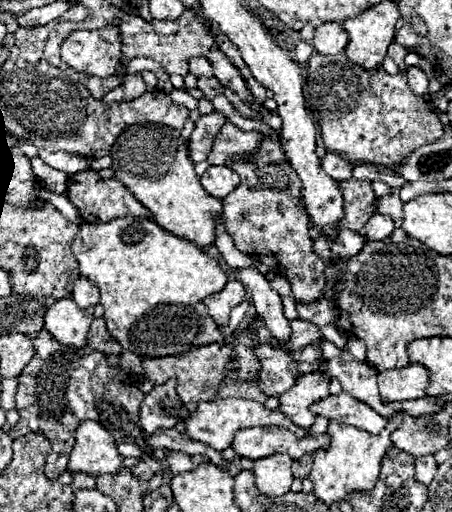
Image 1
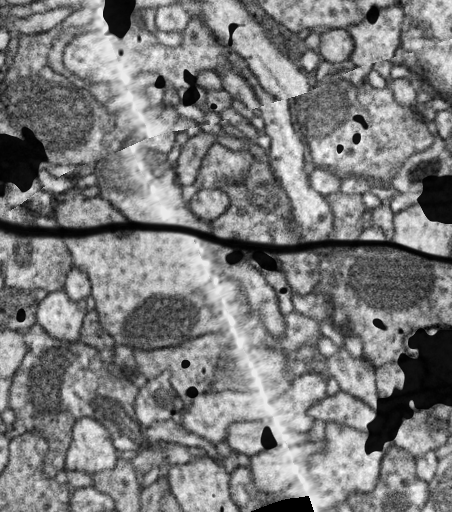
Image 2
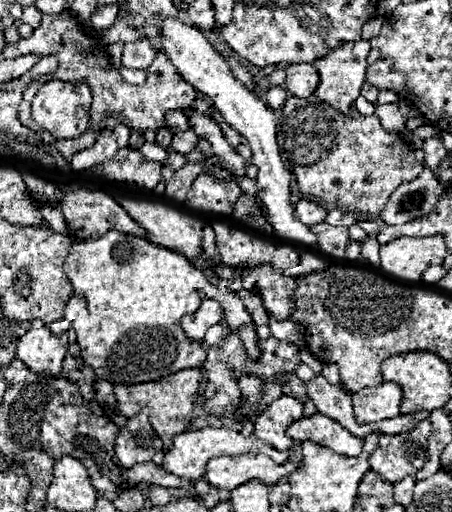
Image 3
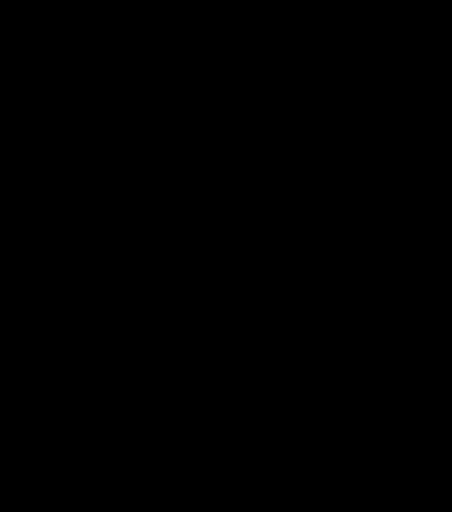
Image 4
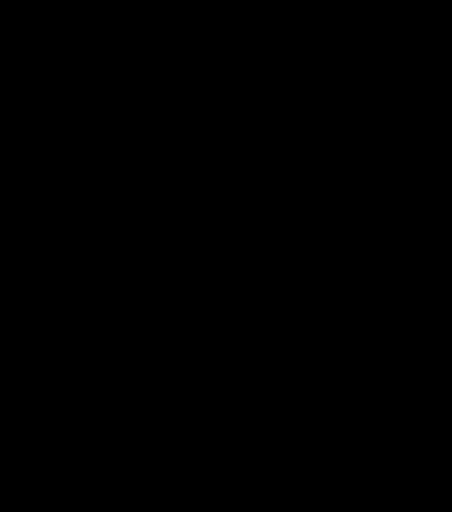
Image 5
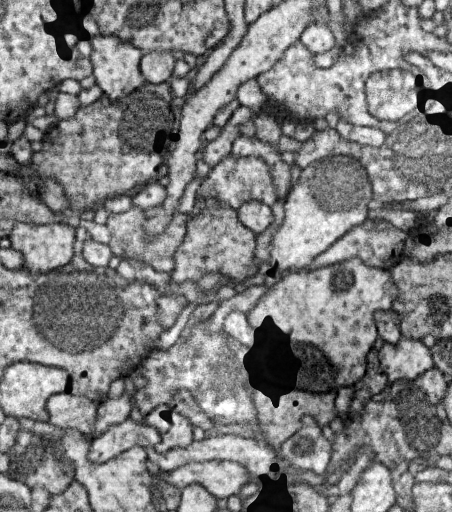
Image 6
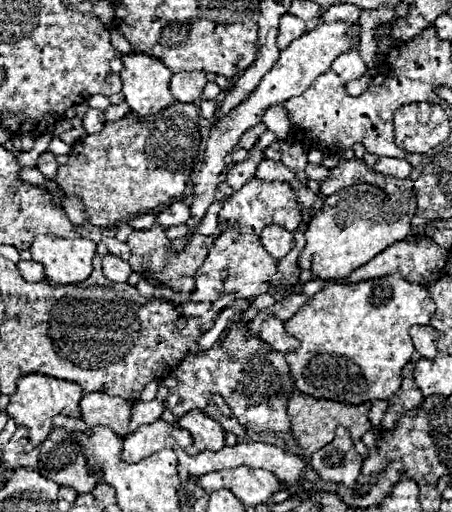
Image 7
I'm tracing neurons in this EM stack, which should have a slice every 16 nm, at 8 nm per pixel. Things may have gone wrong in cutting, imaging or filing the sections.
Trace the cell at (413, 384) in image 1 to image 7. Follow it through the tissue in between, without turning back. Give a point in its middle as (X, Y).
(97, 409)

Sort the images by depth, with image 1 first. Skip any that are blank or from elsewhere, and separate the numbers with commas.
1, 2, 3, 6, 7

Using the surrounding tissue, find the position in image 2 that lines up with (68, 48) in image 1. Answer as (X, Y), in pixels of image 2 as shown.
(72, 54)

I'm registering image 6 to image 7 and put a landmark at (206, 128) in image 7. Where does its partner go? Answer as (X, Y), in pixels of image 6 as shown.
(179, 107)

